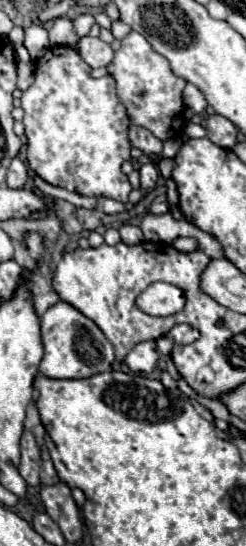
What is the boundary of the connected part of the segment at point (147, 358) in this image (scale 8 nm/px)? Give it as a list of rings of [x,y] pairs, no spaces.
[[[145,341],[145,343],[135,345],[135,349],[125,357],[125,363],[131,371],[151,373],[157,367],[159,357],[161,357],[161,353],[157,349],[157,343],[155,341]]]

